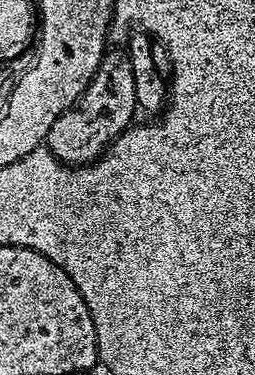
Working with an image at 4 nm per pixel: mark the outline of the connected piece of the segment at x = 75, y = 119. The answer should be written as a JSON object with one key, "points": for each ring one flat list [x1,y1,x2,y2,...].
{"points":[[108,49,93,80,68,110,61,112,49,128,45,149,64,166,90,166,100,158,117,136,121,136,136,121,137,91,133,85,133,68,122,49]]}

